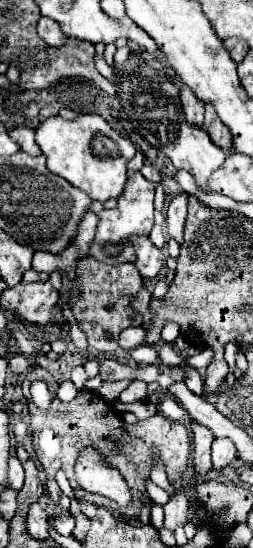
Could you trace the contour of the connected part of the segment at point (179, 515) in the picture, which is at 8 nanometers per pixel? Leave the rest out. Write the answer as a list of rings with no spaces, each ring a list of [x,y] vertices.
[[[175,491],[173,497],[169,499],[169,503],[163,509],[165,509],[165,527],[171,529],[171,531],[175,531],[177,525],[187,523],[189,499],[185,497],[183,491]]]

